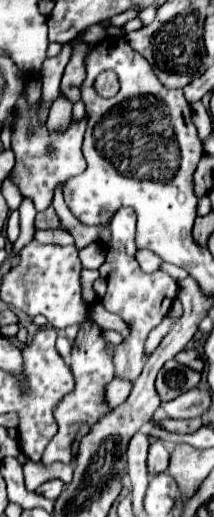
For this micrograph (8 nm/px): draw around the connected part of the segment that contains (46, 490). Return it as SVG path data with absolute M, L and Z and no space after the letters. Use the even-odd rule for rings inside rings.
M53 478L53 480L47 480L47 482L43 482L39 488L37 488L37 492L41 494L41 496L45 496L45 498L49 498L49 500L55 500L55 498L59 498L59 494L61 494L61 490L63 490L63 480L57 480L57 478Z

